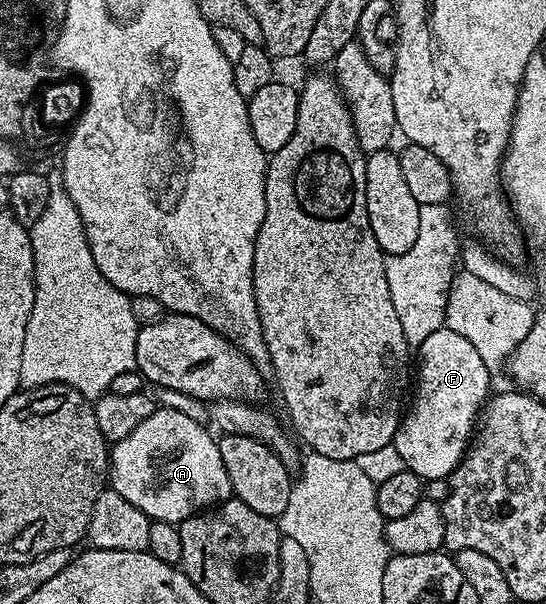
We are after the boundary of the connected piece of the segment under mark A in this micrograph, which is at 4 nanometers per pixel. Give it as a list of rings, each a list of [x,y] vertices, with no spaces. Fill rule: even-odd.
[[[157,408],[148,419],[137,424],[125,440],[114,443],[109,450],[109,486],[117,491],[133,508],[141,508],[152,522],[181,523],[220,502],[232,497],[229,472],[221,460],[218,441],[204,424],[191,420],[184,412]]]

